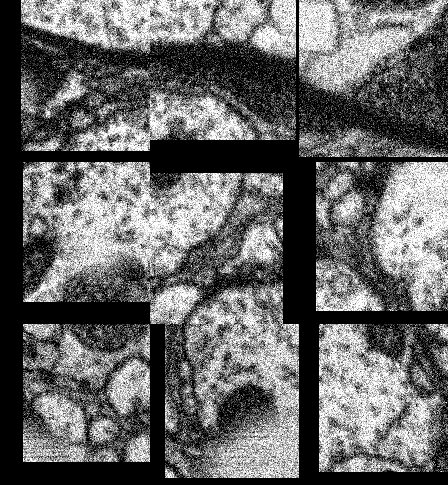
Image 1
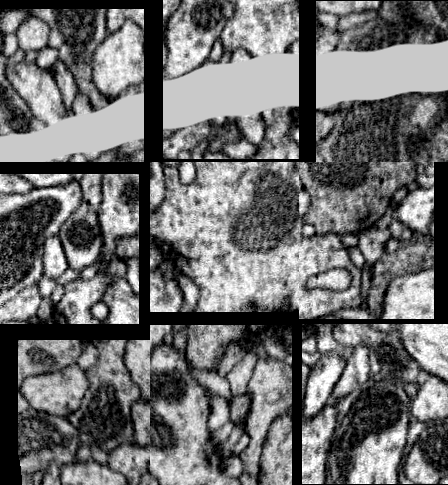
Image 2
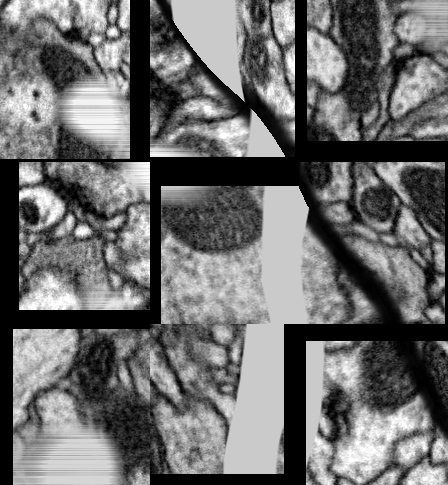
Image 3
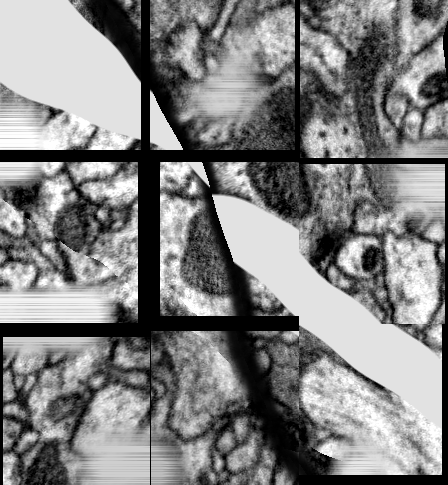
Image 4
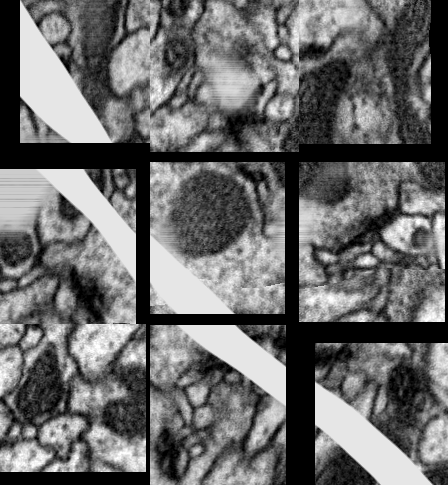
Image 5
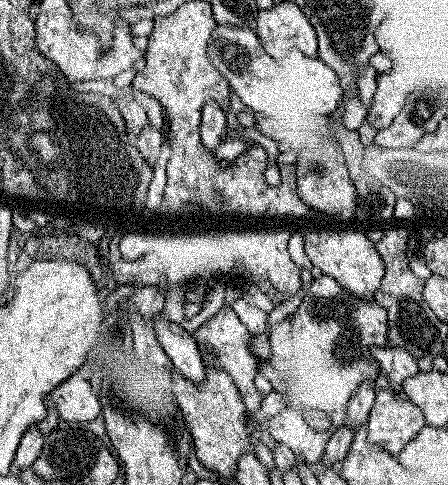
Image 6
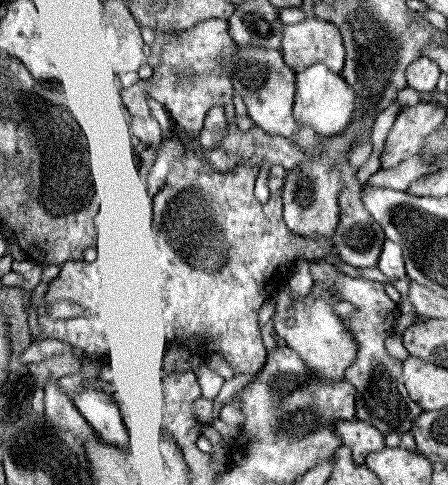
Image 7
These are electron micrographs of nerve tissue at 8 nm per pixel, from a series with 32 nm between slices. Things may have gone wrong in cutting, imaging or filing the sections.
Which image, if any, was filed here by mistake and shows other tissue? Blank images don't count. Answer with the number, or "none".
1

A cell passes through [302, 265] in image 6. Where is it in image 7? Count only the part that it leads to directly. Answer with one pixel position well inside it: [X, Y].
[267, 310]

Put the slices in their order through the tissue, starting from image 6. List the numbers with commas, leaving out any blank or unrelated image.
6, 2, 7, 5, 3, 4

